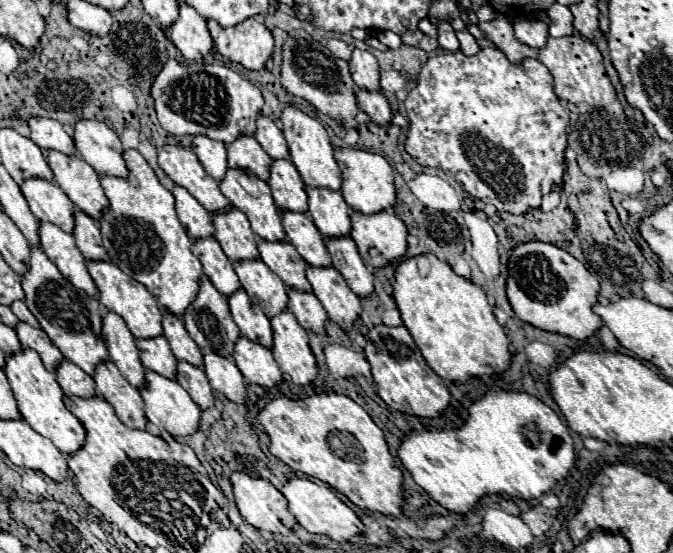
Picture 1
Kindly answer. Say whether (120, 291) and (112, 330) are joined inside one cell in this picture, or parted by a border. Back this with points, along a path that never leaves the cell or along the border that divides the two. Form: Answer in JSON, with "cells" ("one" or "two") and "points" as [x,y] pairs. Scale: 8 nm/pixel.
{"cells":"two","points":[[106,311],[116,312],[118,316],[121,316],[130,332],[137,339]]}

